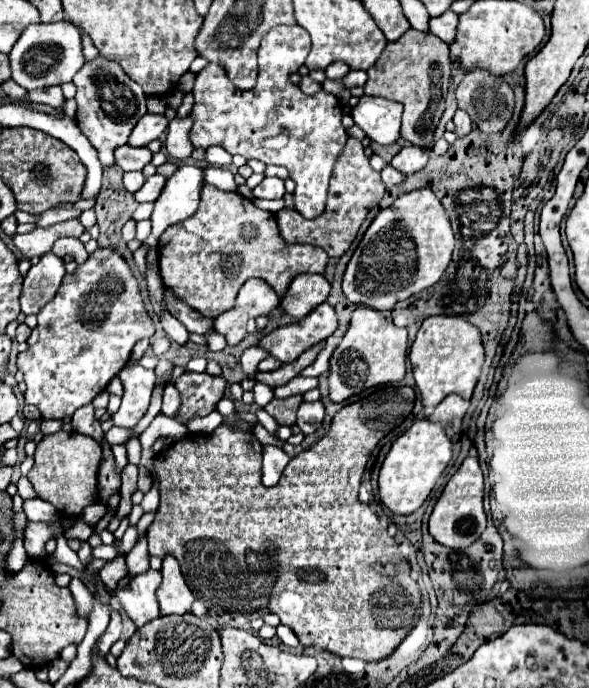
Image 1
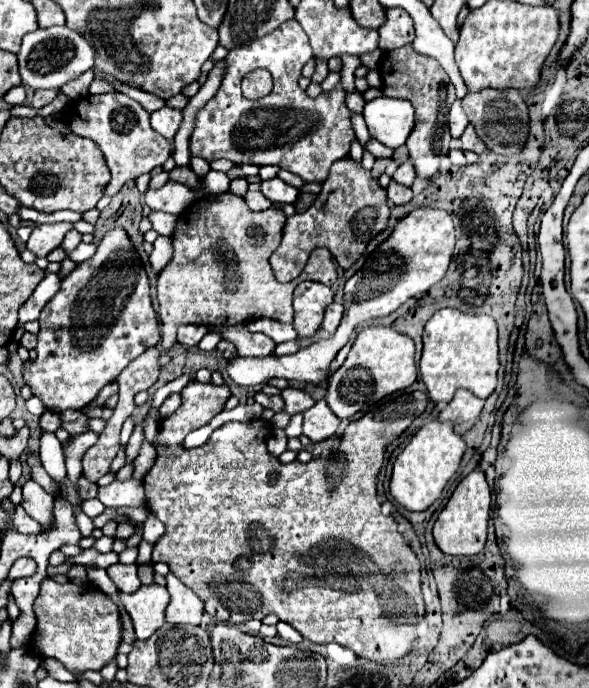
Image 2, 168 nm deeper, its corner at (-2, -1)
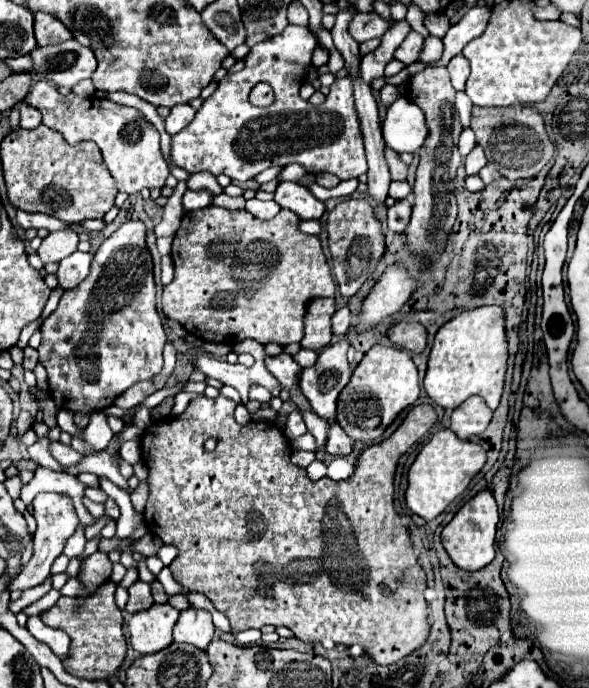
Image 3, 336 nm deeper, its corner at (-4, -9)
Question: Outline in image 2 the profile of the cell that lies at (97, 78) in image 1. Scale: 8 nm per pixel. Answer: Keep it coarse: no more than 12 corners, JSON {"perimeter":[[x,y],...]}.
{"perimeter":[[126,94],[74,104],[68,126],[94,140],[106,196],[170,158],[170,142]]}

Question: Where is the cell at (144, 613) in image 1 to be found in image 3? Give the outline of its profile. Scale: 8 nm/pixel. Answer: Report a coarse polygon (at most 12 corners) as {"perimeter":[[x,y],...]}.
{"perimeter":[[154,604],[130,622],[134,652],[154,654],[172,642],[178,610]]}

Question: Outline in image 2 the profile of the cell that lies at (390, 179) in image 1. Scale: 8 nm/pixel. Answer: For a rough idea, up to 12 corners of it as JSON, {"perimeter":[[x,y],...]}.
{"perimeter":[[392,180],[388,200],[396,206],[412,200],[412,190]]}

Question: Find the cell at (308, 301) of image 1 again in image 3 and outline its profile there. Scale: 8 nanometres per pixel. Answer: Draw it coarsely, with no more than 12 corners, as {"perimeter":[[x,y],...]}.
{"perimeter":[[334,298],[306,306],[302,348],[316,352],[330,344]]}

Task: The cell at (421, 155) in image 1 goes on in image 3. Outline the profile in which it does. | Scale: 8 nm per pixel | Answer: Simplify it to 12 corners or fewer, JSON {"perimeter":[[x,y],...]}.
{"perimeter":[[392,182],[392,198],[402,200],[412,194],[412,186],[404,182]]}

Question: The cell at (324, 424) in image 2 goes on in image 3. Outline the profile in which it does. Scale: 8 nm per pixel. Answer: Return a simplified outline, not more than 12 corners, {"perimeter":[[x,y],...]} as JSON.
{"perimeter":[[336,424],[328,426],[324,450],[334,456],[352,452],[352,438]]}

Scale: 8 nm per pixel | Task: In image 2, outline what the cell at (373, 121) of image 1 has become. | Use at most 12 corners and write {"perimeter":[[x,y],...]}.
{"perimeter":[[382,96],[364,106],[374,140],[398,148],[414,128],[408,100]]}

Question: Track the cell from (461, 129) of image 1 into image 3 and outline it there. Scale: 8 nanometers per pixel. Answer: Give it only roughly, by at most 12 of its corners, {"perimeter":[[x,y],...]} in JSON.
{"perimeter":[[476,146],[466,158],[466,174],[478,174],[486,156]]}

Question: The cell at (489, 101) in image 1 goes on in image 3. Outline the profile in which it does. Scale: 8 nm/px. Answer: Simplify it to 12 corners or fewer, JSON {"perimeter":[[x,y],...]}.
{"perimeter":[[530,106],[472,108],[488,162],[536,176],[554,156]]}

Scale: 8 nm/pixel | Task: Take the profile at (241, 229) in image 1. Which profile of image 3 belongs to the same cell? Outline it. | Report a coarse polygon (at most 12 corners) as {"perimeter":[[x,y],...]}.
{"perimeter":[[186,212],[166,318],[206,342],[284,346],[334,296],[320,238]]}

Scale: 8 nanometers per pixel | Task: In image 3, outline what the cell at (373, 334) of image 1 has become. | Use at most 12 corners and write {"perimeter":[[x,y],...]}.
{"perimeter":[[372,346],[338,396],[352,440],[378,442],[420,394],[410,354]]}

